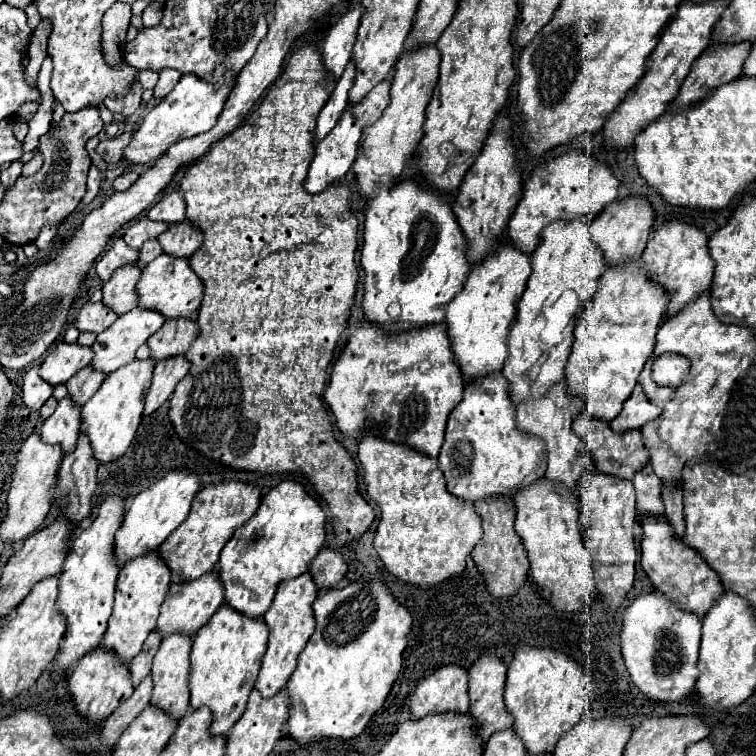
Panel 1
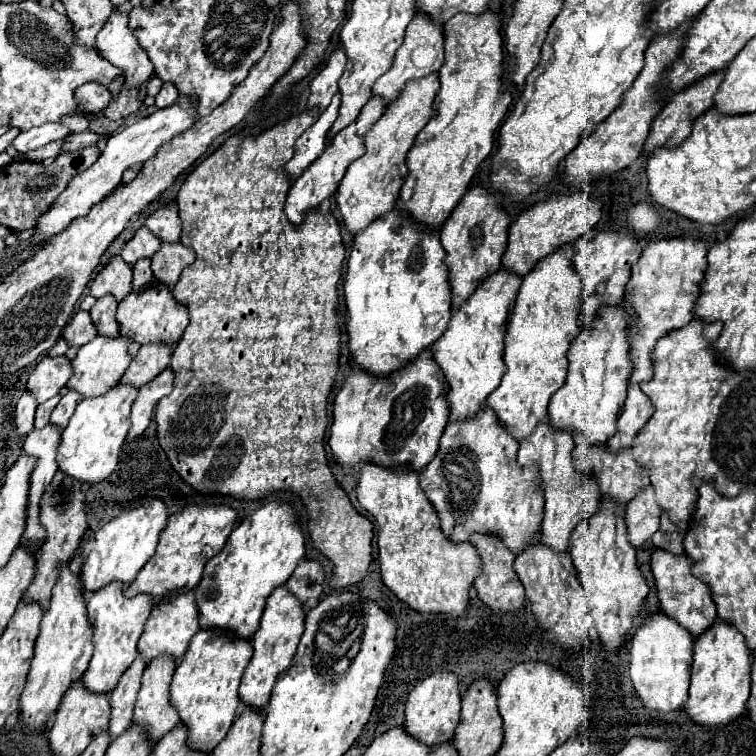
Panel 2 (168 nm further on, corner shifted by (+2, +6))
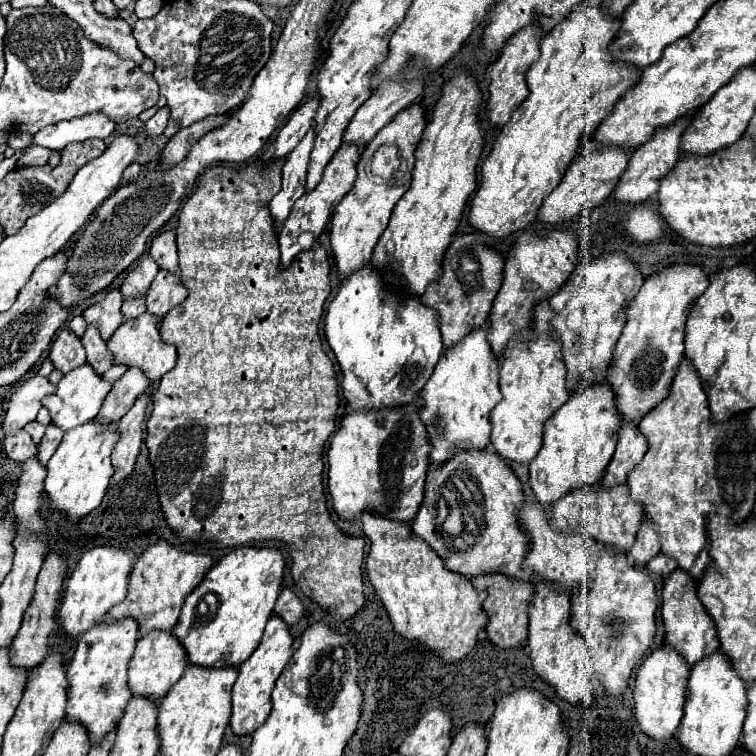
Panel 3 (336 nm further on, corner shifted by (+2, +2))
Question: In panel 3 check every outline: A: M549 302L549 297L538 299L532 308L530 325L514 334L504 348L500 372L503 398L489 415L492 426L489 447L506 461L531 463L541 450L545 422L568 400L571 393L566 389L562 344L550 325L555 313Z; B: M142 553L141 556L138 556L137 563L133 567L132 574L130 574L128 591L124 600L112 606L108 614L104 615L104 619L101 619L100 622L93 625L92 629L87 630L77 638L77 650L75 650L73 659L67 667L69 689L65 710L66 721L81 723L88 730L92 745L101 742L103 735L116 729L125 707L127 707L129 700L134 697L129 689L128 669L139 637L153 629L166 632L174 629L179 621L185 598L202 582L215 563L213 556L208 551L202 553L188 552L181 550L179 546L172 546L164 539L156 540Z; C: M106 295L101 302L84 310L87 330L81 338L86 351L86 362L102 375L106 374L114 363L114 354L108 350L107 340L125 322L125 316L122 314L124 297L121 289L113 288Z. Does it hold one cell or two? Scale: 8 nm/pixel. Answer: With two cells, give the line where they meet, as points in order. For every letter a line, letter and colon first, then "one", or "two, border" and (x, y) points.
A: one
B: two, border (103, 619), (112, 621), (117, 618), (131, 616), (137, 622), (138, 634), (140, 636)
C: two, border (87, 325), (95, 324), (100, 335), (106, 341)

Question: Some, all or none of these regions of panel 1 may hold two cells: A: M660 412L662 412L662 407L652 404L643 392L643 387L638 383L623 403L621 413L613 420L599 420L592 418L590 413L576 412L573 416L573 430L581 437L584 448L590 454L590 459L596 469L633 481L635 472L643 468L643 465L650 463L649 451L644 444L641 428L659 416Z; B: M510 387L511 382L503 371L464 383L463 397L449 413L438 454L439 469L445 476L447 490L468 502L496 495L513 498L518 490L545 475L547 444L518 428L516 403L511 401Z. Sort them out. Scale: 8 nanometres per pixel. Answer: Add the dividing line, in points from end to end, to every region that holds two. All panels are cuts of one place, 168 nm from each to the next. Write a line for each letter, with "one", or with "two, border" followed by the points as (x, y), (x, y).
A: two, border (608, 421), (608, 424), (617, 432), (633, 428), (640, 429)
B: one

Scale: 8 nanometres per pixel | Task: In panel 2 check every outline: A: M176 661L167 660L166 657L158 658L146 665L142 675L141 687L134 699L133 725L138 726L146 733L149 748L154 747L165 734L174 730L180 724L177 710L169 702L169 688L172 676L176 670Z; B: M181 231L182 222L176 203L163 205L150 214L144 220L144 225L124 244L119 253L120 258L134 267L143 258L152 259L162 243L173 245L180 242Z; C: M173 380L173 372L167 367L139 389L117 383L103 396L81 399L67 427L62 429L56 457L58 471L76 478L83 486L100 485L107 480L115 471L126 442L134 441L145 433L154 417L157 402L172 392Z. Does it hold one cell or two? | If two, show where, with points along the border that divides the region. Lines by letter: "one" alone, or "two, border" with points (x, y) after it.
A: one
B: two, border (145, 225), (153, 234), (161, 243)
C: two, border (138, 389), (129, 410), (129, 429), (125, 437), (127, 441)

